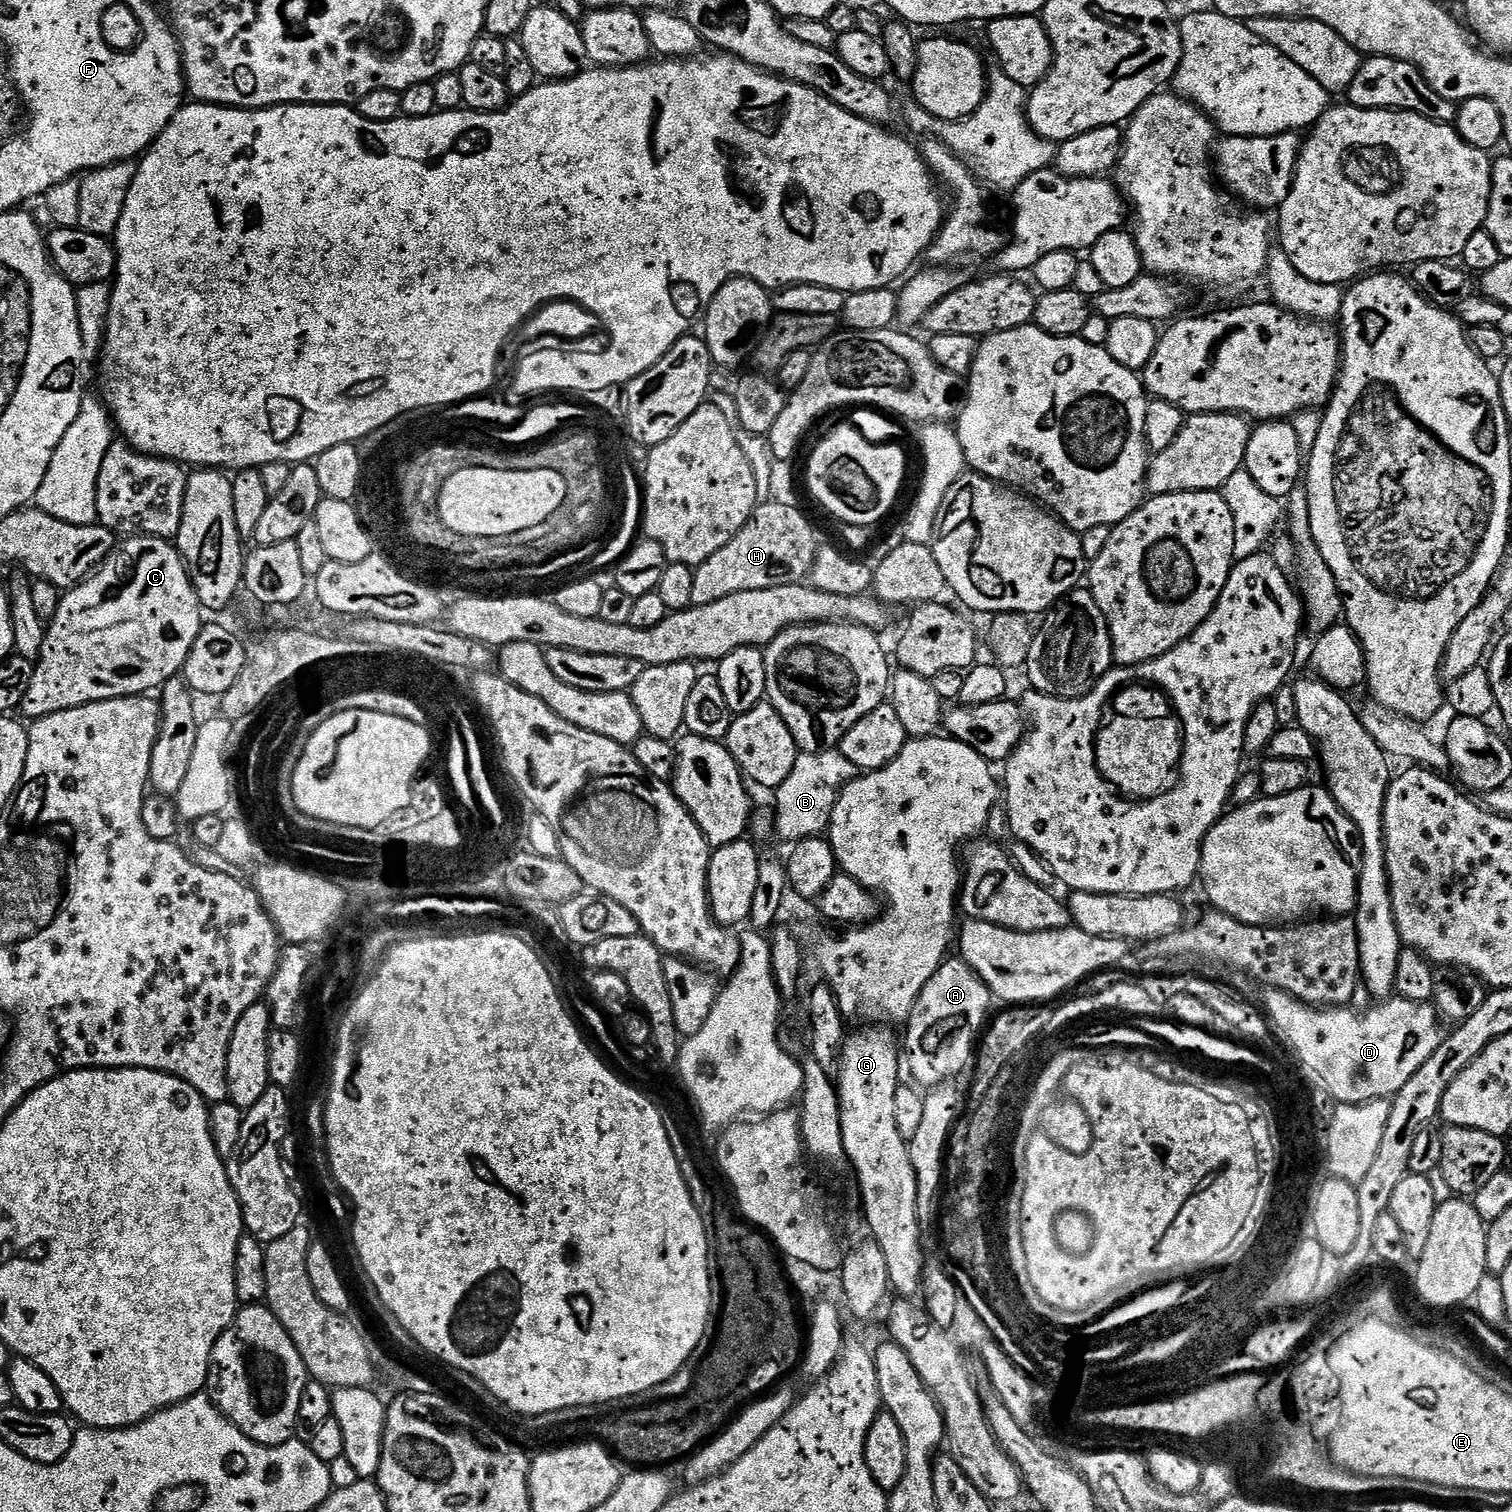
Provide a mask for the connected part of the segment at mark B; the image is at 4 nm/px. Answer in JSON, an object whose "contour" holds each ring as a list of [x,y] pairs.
{"contour":[[[837,749],[826,752],[799,753],[796,757],[794,770],[787,776],[786,781],[780,784],[775,791],[777,833],[787,843],[793,844],[806,837],[821,835],[831,820],[832,807],[840,789],[859,775],[856,768]]]}

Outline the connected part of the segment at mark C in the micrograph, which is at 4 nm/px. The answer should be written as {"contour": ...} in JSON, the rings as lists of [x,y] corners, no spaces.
{"contour":[[[129,536],[121,539],[117,543],[116,549],[106,557],[103,564],[87,580],[83,580],[75,588],[67,589],[61,595],[60,605],[54,614],[54,618],[47,621],[42,650],[40,657],[34,661],[30,690],[26,690],[22,712],[25,712],[28,718],[39,718],[103,700],[117,700],[123,696],[142,696],[151,693],[153,690],[163,688],[166,681],[181,675],[186,658],[203,628],[204,618],[202,615],[204,615],[204,609],[200,604],[198,594],[194,590],[192,580],[188,577],[188,567],[184,565],[184,560],[180,556],[180,551],[176,549],[175,543],[157,536]]]}

